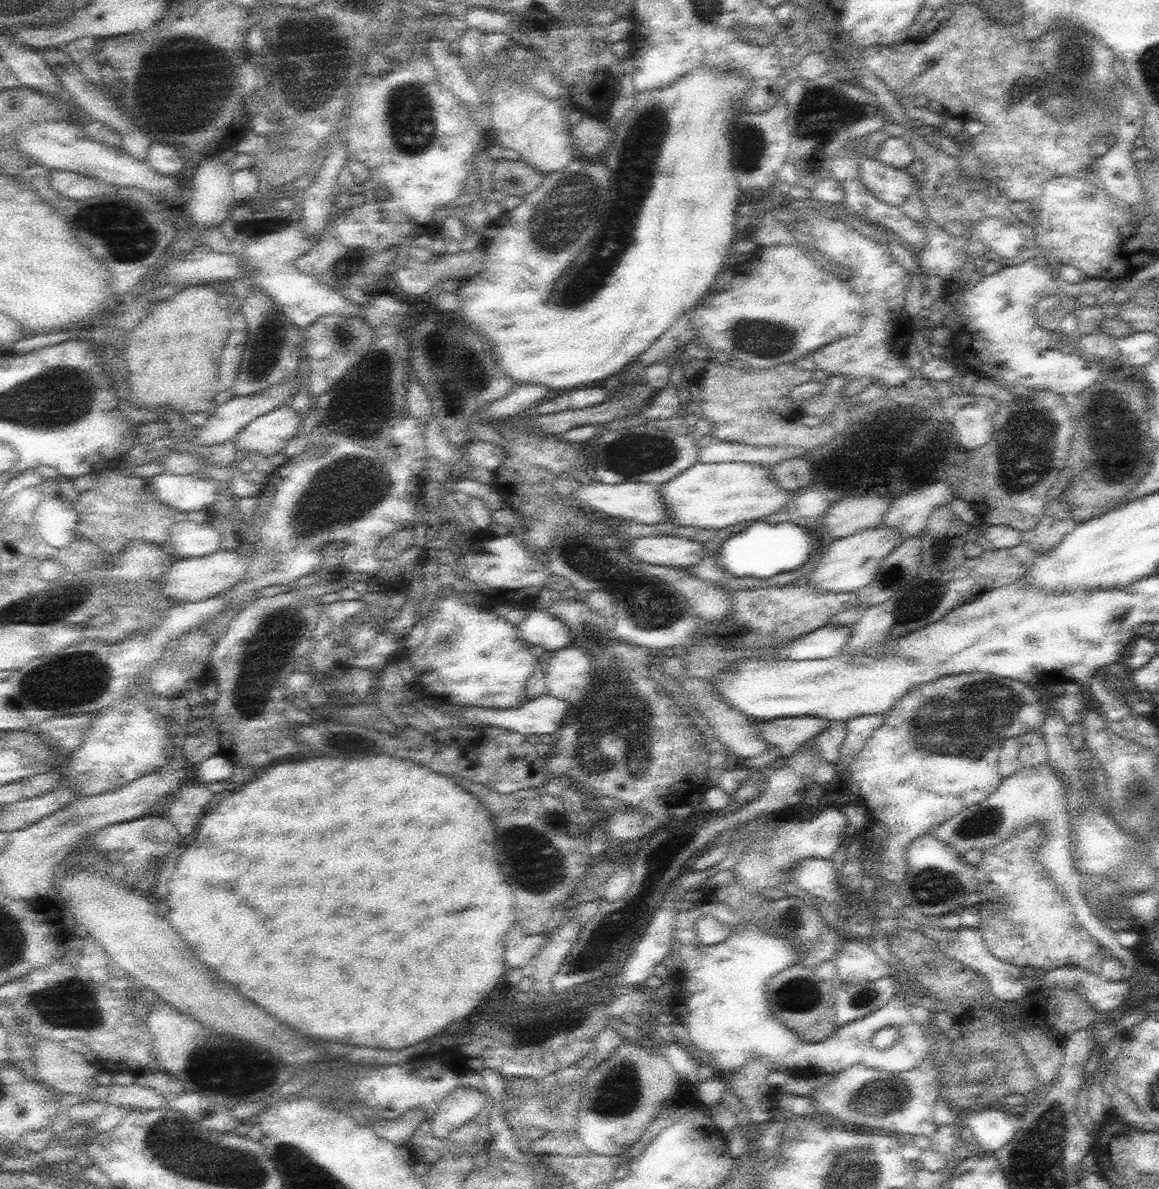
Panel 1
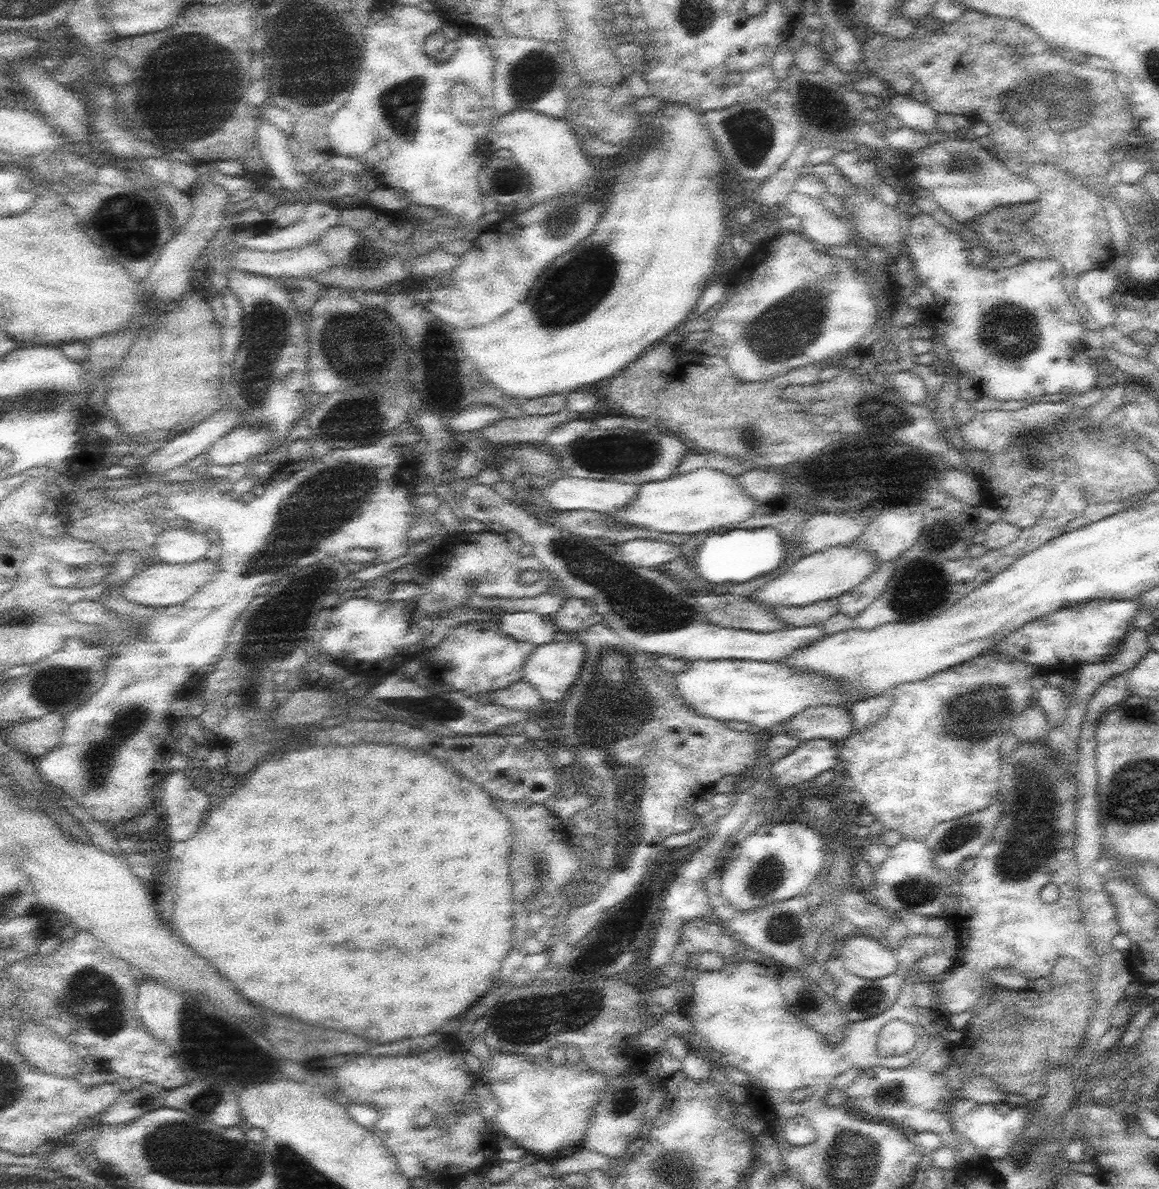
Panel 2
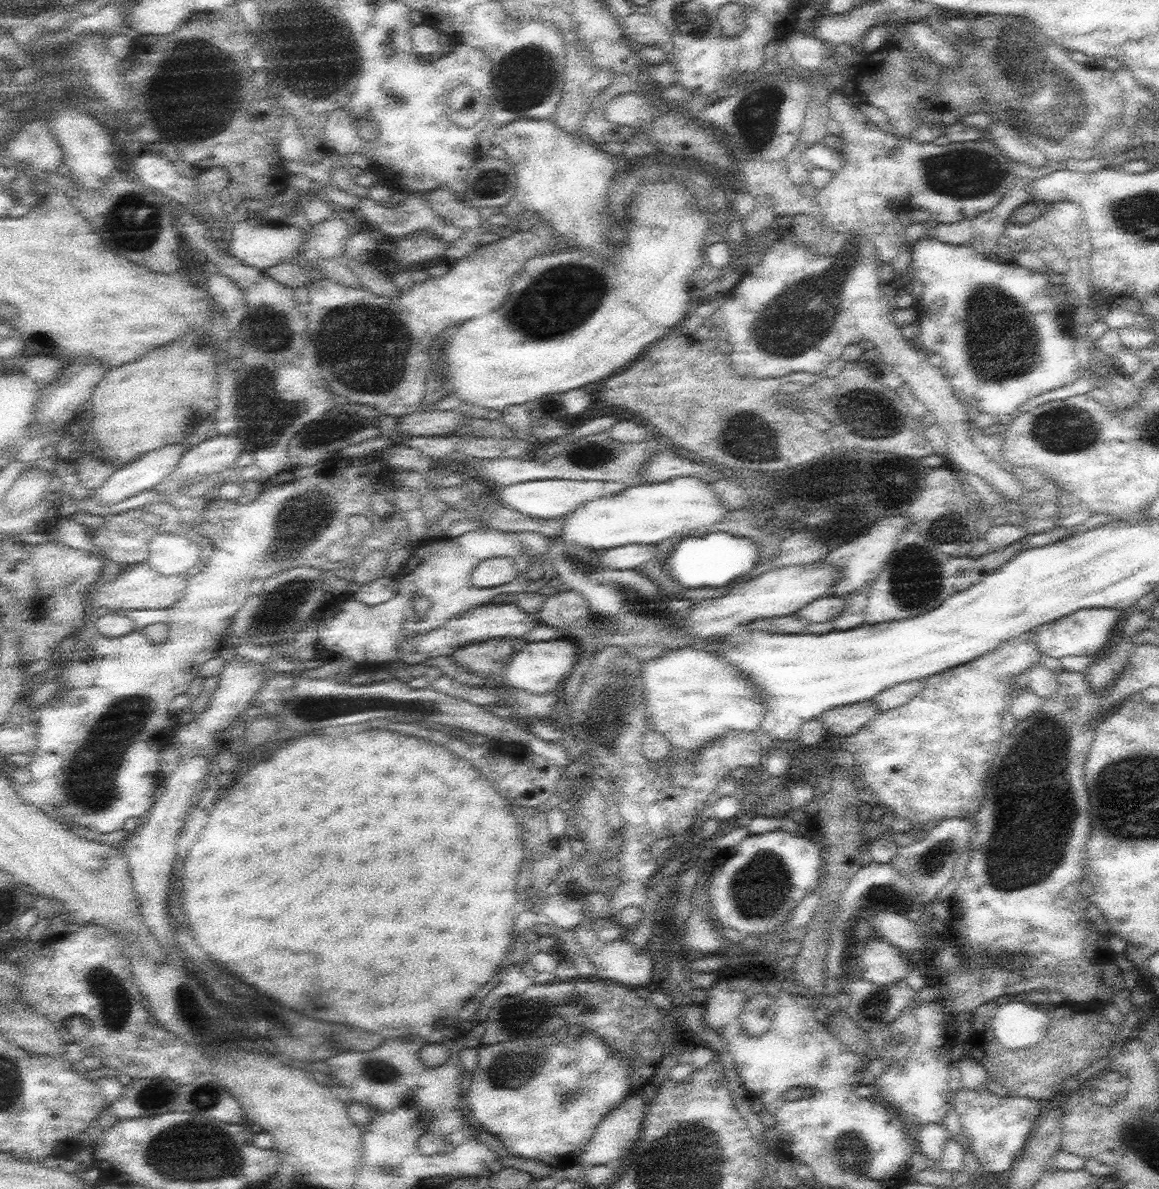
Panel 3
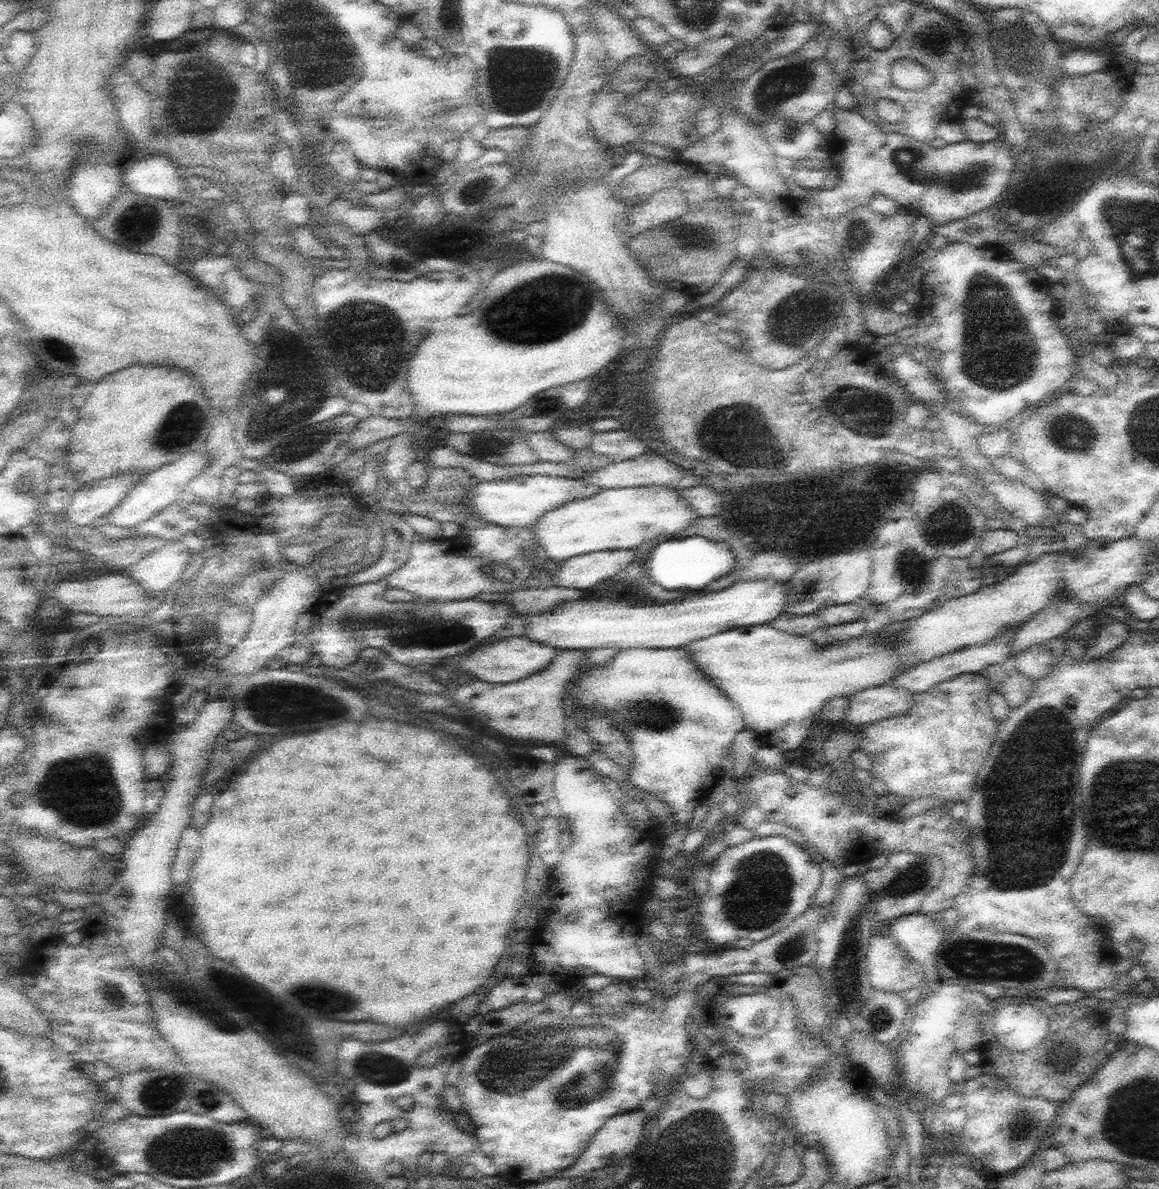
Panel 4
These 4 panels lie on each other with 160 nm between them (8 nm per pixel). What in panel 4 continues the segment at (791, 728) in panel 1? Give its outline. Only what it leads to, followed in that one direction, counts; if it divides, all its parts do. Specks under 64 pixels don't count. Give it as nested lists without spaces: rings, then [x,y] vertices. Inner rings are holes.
[[[893,683],[863,690],[851,696],[845,719],[852,726],[862,726],[905,713],[916,695]]]

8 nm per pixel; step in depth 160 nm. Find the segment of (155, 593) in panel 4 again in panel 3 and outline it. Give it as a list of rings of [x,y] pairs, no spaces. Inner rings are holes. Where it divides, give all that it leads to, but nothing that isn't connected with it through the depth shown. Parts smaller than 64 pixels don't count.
[[[183,531],[160,533],[150,543],[149,557],[146,562],[161,575],[184,574],[197,563],[200,553],[201,546],[199,545],[199,541],[190,539]]]

